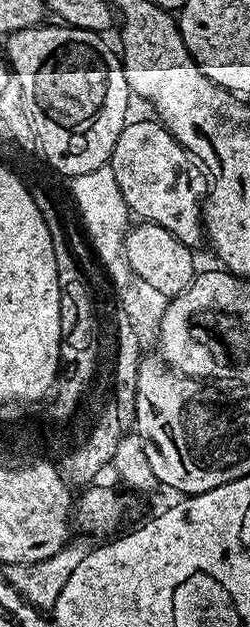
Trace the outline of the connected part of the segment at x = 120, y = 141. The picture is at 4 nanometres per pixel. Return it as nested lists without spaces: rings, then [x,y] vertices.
[[[135,119],[128,120],[127,125],[121,131],[121,135],[117,135],[117,143],[113,147],[113,155],[110,159],[111,170],[113,175],[117,178],[117,187],[121,187],[121,195],[125,195],[125,203],[127,204],[128,210],[132,214],[135,213],[136,218],[142,219],[143,221],[151,221],[157,227],[165,227],[165,231],[172,233],[177,239],[181,239],[181,243],[190,245],[192,247],[198,246],[197,243],[201,242],[205,237],[205,230],[203,227],[203,202],[206,198],[207,191],[209,188],[208,178],[205,176],[204,170],[200,168],[198,164],[193,163],[193,158],[188,153],[185,147],[181,147],[181,143],[177,143],[177,139],[173,139],[173,135],[161,124],[158,120],[150,119],[151,121],[135,121]]]

